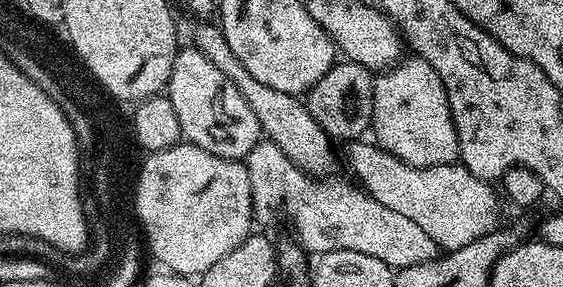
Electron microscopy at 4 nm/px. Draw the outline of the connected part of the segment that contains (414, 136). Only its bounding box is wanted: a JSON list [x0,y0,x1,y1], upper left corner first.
[371,56,458,165]

